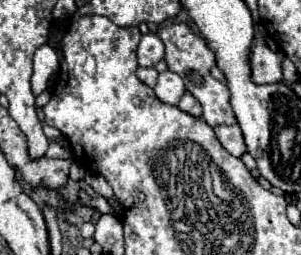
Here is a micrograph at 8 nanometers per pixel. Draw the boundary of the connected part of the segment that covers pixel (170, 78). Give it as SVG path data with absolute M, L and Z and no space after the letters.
M163 71L163 73L159 73L157 85L155 85L153 91L155 91L159 101L169 103L169 105L177 105L181 95L185 93L185 83L183 83L183 79L177 73Z

